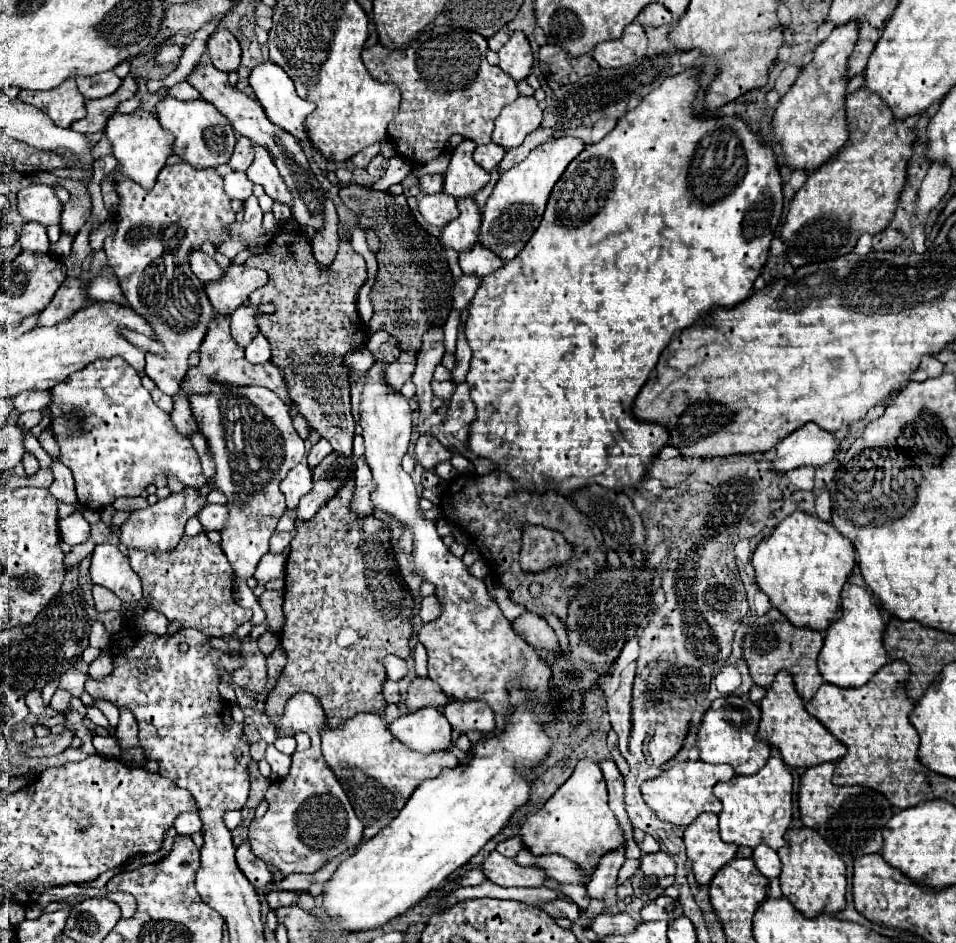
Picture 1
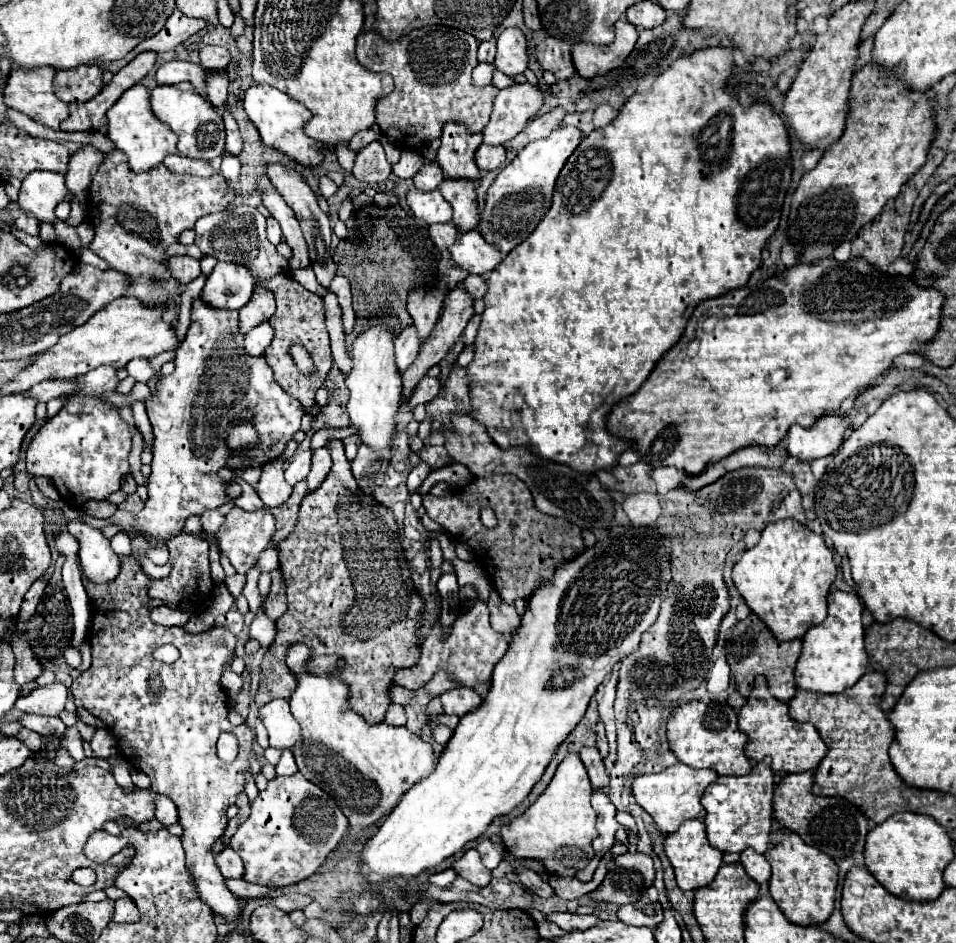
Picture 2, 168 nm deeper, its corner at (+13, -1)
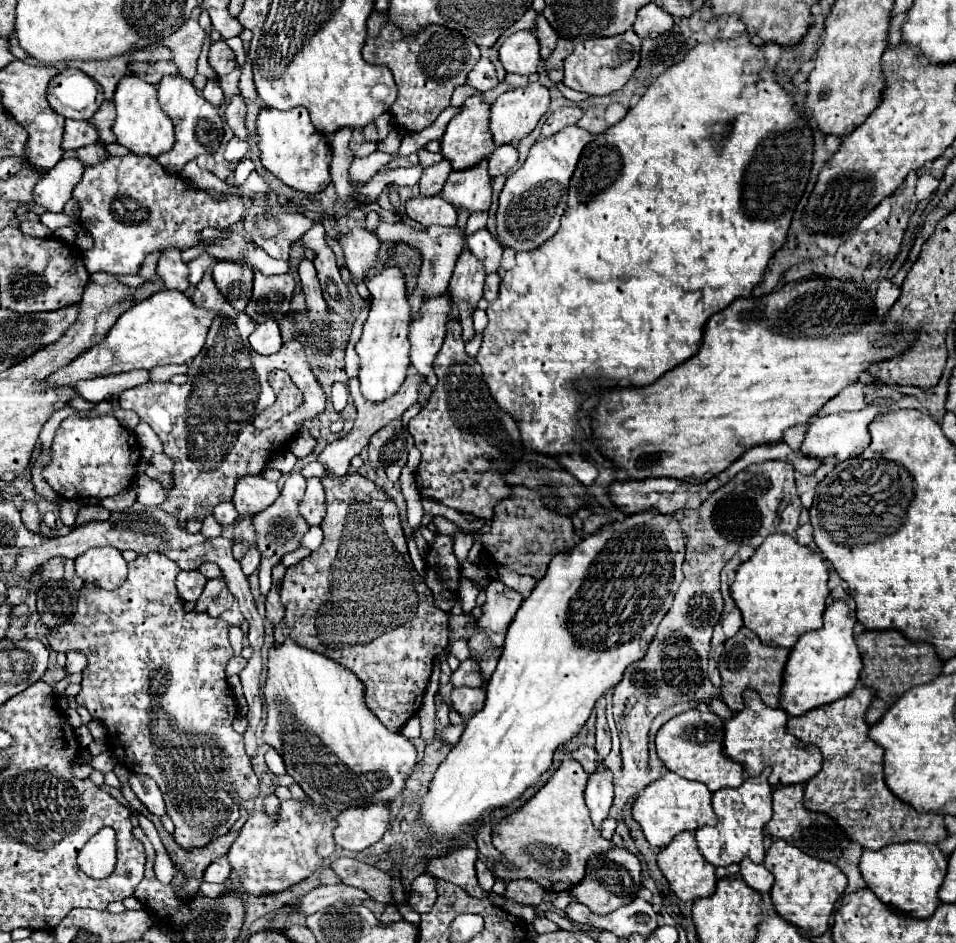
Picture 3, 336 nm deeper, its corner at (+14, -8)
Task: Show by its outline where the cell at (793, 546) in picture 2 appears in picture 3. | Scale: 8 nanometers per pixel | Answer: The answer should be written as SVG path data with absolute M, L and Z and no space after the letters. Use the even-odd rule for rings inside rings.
M775 532L743 562L731 584L731 596L741 610L743 624L759 636L765 646L793 648L797 638L823 626L827 588L827 566L819 552L797 544L795 538Z

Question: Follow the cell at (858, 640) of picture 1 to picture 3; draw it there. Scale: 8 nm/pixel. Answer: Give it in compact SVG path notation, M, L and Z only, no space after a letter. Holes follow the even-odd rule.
M835 600L823 614L823 628L803 634L789 652L789 660L783 670L783 684L779 706L789 716L801 716L813 708L831 704L847 696L859 682L861 656L853 640L855 612L843 600Z

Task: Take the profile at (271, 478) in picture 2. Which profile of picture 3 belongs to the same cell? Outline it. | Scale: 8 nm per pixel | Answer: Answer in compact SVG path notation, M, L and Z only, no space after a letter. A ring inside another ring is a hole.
M243 476L241 480L237 480L233 504L239 514L257 514L273 504L277 496L279 488L275 482L269 482L263 476Z

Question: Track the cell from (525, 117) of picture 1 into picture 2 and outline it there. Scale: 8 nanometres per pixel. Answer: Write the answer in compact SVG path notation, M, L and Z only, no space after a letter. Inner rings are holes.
M530 83L506 87L494 99L490 123L482 137L486 145L506 145L516 137L542 107L542 91Z

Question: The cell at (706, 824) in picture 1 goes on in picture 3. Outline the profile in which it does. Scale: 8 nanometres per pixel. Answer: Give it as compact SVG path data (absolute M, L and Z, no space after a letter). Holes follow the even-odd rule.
M681 832L673 838L673 842L669 846L665 846L659 854L657 854L657 864L659 870L663 872L663 876L667 878L671 890L675 892L675 896L679 900L697 900L697 898L709 898L715 892L715 884L717 884L717 876L715 876L715 868L703 860L701 852L697 850L693 832Z

